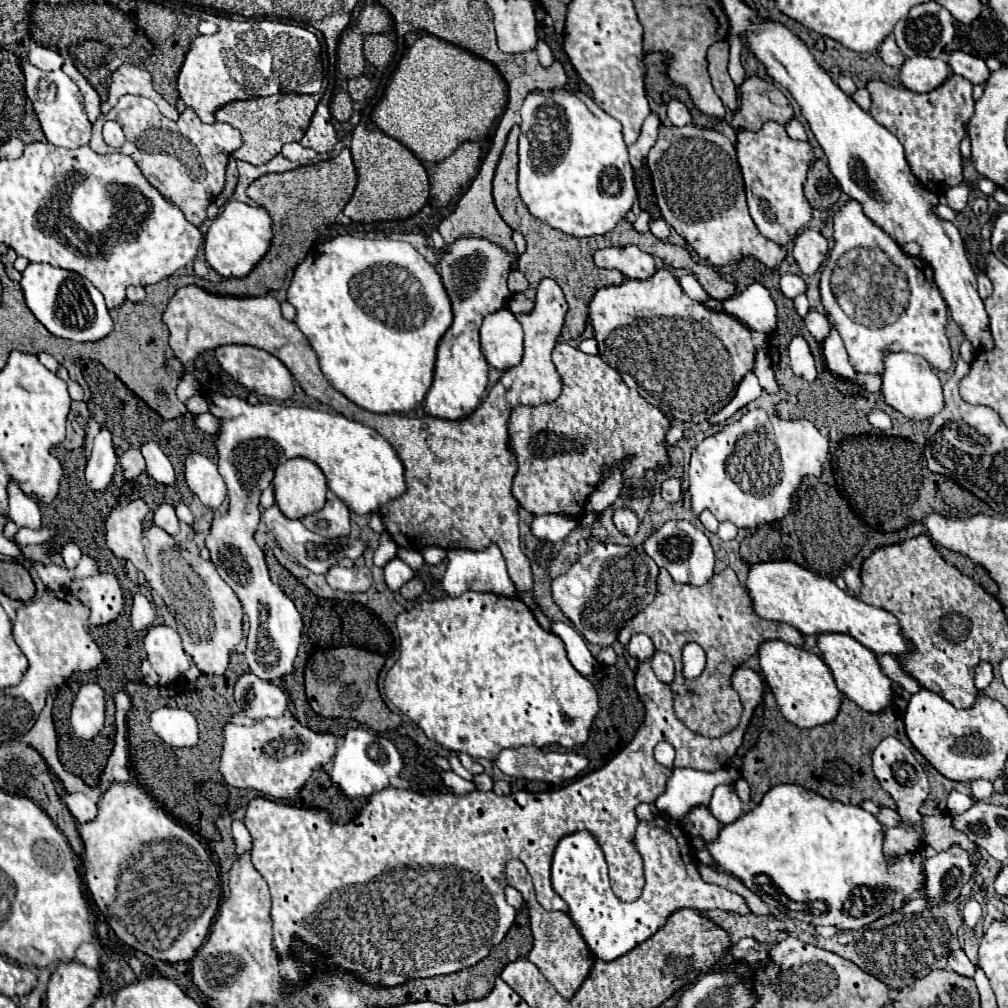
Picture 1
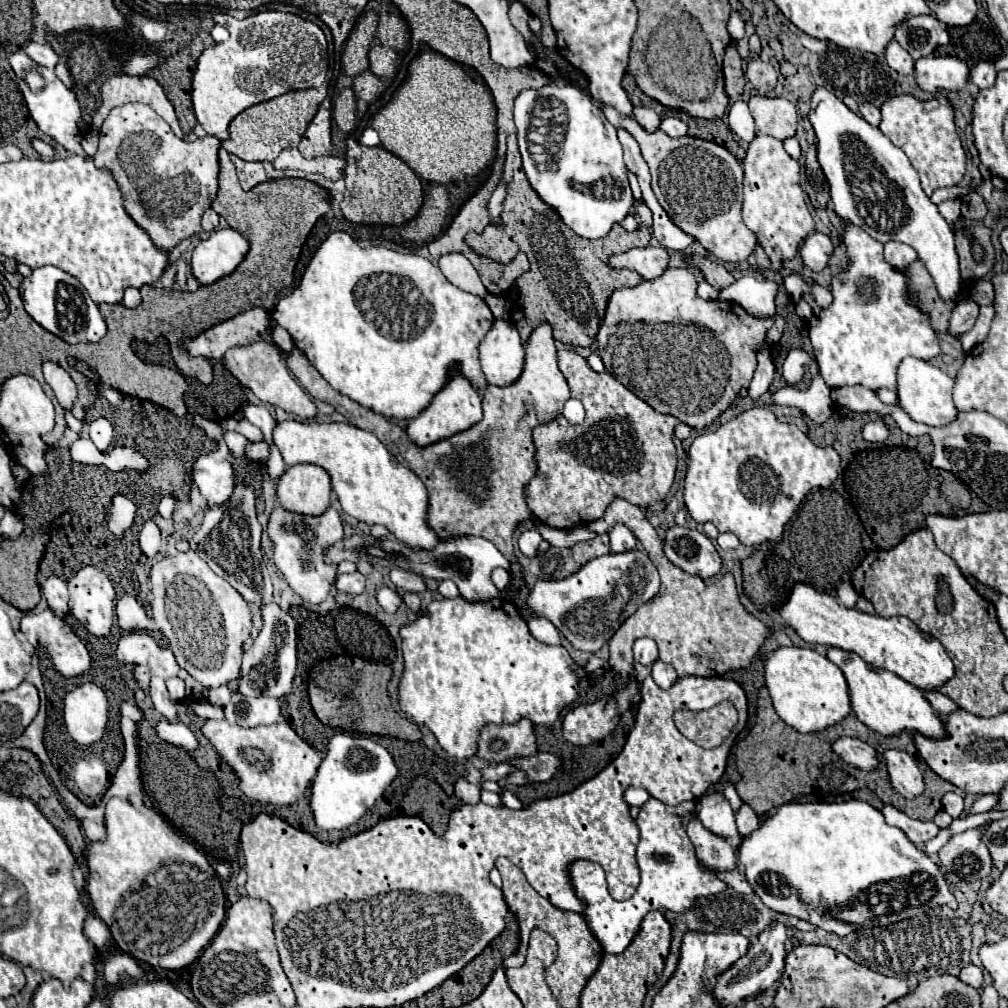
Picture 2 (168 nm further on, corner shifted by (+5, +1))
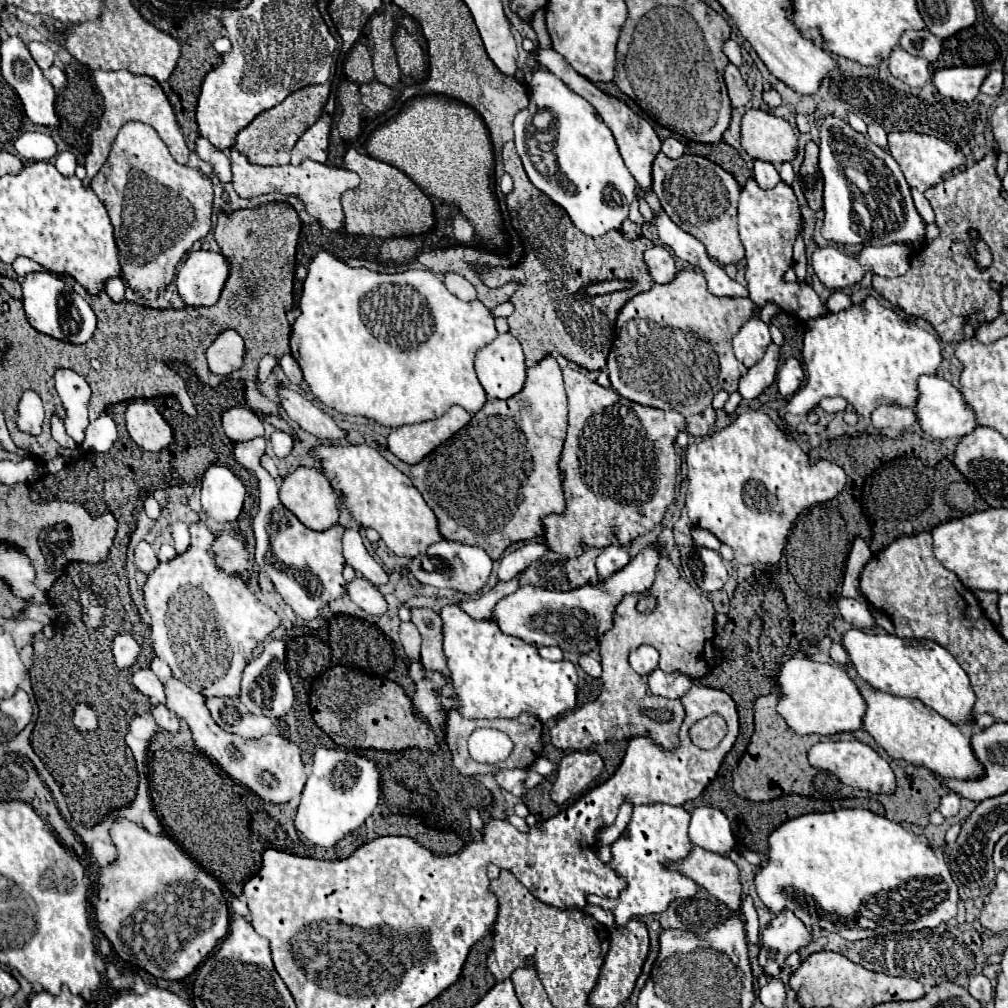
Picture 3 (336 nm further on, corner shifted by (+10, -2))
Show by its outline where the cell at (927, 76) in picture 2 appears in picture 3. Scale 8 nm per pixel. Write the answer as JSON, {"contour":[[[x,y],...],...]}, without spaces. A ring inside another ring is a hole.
{"contour":[[[946,67],[932,73],[932,85],[942,97],[970,103],[986,77],[984,67]]]}

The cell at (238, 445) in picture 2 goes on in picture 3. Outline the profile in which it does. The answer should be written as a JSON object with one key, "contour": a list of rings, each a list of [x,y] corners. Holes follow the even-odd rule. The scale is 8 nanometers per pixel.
{"contour":[[[254,437],[250,441],[234,443],[234,459],[256,473],[260,485],[260,509],[252,521],[254,537],[256,537],[256,565],[270,577],[276,591],[282,599],[294,609],[302,619],[316,619],[320,609],[332,599],[342,597],[346,591],[346,581],[342,577],[342,525],[332,525],[324,531],[312,531],[304,523],[298,521],[294,513],[290,513],[278,499],[278,483],[276,479],[260,465],[260,457],[266,449],[264,437]]]}

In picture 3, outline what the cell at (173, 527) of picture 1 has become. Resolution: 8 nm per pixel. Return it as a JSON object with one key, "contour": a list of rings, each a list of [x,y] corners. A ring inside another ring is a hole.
{"contour":[[[140,541],[140,543],[138,543],[134,555],[136,555],[136,565],[138,565],[138,569],[142,569],[144,573],[150,573],[150,571],[158,565],[158,559],[156,559],[156,553],[154,553],[152,545],[146,543],[146,541]]]}

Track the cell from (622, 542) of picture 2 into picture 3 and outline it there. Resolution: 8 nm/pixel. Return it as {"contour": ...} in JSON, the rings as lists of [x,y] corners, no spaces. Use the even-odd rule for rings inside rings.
{"contour":[[[608,545],[602,549],[602,553],[598,555],[596,567],[598,567],[598,575],[604,579],[608,575],[612,575],[612,571],[618,571],[620,567],[624,567],[624,563],[628,563],[630,555],[628,549],[624,545]]]}

